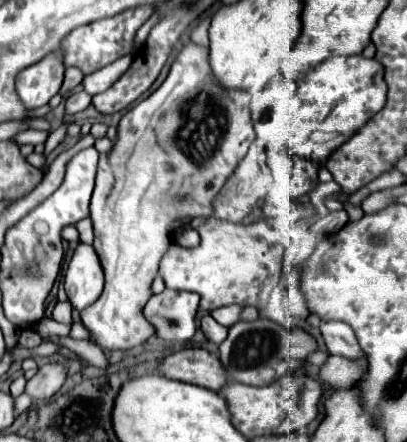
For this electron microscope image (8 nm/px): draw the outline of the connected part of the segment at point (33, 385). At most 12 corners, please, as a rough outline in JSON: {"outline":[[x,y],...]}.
{"outline":[[57,361],[39,367],[25,393],[35,401],[59,393],[67,371]]}

